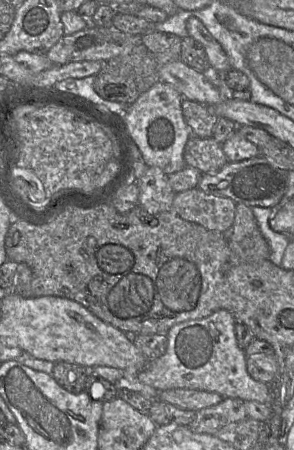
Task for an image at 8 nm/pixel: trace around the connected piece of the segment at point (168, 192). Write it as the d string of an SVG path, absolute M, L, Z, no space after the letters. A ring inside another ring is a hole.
M148 167L136 183L139 190L138 206L149 214L171 210L176 193L169 185L167 175L160 168Z

